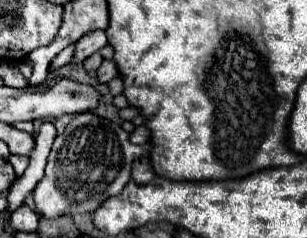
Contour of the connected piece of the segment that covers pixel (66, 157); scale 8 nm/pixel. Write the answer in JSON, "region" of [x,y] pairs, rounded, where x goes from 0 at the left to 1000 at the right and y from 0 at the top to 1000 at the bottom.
{"region":[[[313,475],[248,483],[176,584],[176,618],[156,660],[150,727],[111,794],[117,878],[143,912],[189,903],[274,903],[319,878],[352,828],[384,819],[423,761],[423,710],[436,668],[489,643],[495,609],[436,609],[423,567],[358,500]]]}

